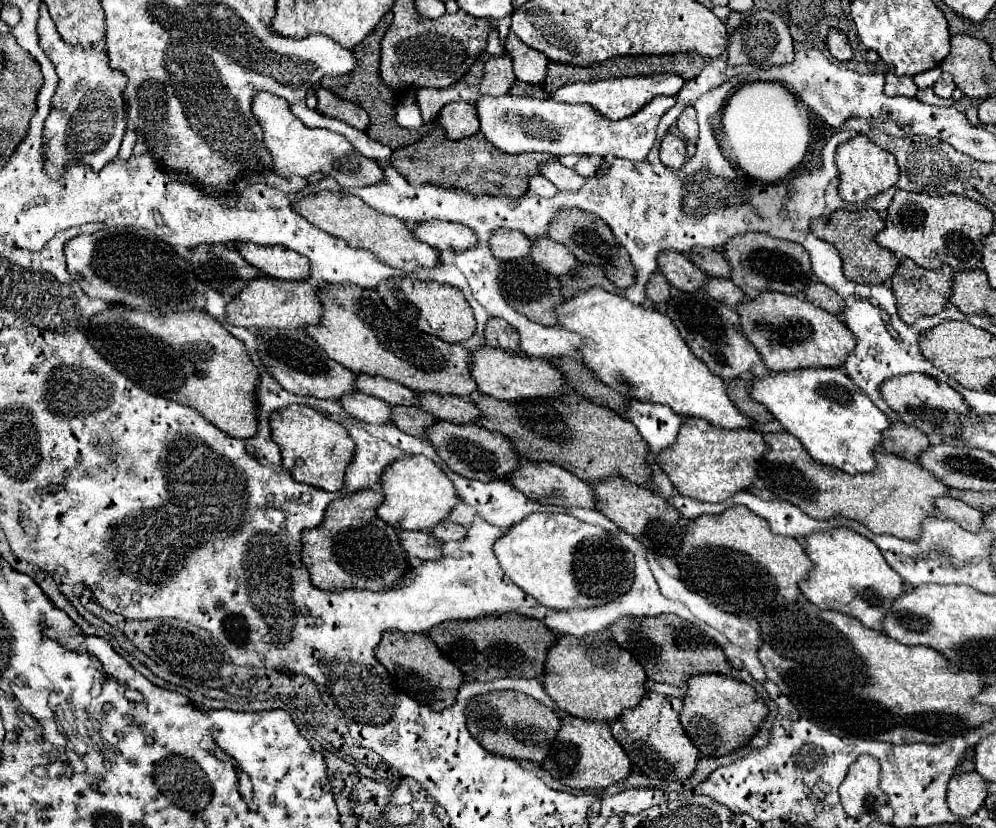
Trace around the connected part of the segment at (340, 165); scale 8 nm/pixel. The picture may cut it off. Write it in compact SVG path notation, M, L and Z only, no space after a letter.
M258 93L254 99L252 111L264 129L264 143L274 157L276 175L282 175L282 177L300 175L306 179L314 173L322 173L322 175L334 177L342 189L368 187L372 183L380 183L380 179L384 179L382 167L376 161L360 155L350 145L350 141L344 139L344 135L332 133L326 129L304 127L304 123L300 123L300 119L296 119L292 115L292 111L288 109L288 103L284 99L270 95L270 93Z

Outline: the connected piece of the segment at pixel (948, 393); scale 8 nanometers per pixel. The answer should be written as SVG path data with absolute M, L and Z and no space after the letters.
M910 373L888 379L882 385L882 397L888 403L888 407L900 415L904 423L918 427L926 435L938 433L944 439L956 439L962 431L960 415L970 413L970 405L964 401L964 397L958 391L954 391L948 383L938 383L930 375L922 373Z

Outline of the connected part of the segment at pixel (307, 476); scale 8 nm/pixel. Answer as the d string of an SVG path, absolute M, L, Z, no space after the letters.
M290 405L276 413L270 419L272 437L282 449L284 469L294 471L298 465L298 479L300 483L324 489L324 491L340 491L344 489L344 473L354 455L354 443L348 431L322 415L320 411L306 407L306 405Z

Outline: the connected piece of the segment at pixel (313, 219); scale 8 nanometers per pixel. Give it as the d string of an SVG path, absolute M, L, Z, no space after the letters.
M318 193L304 197L300 203L294 203L294 209L306 217L314 227L348 241L356 249L368 249L376 253L386 265L398 267L404 273L412 273L416 267L438 267L440 253L416 239L416 235L406 227L406 223L398 217L384 215L372 207L368 207L360 197L346 195L346 193Z

